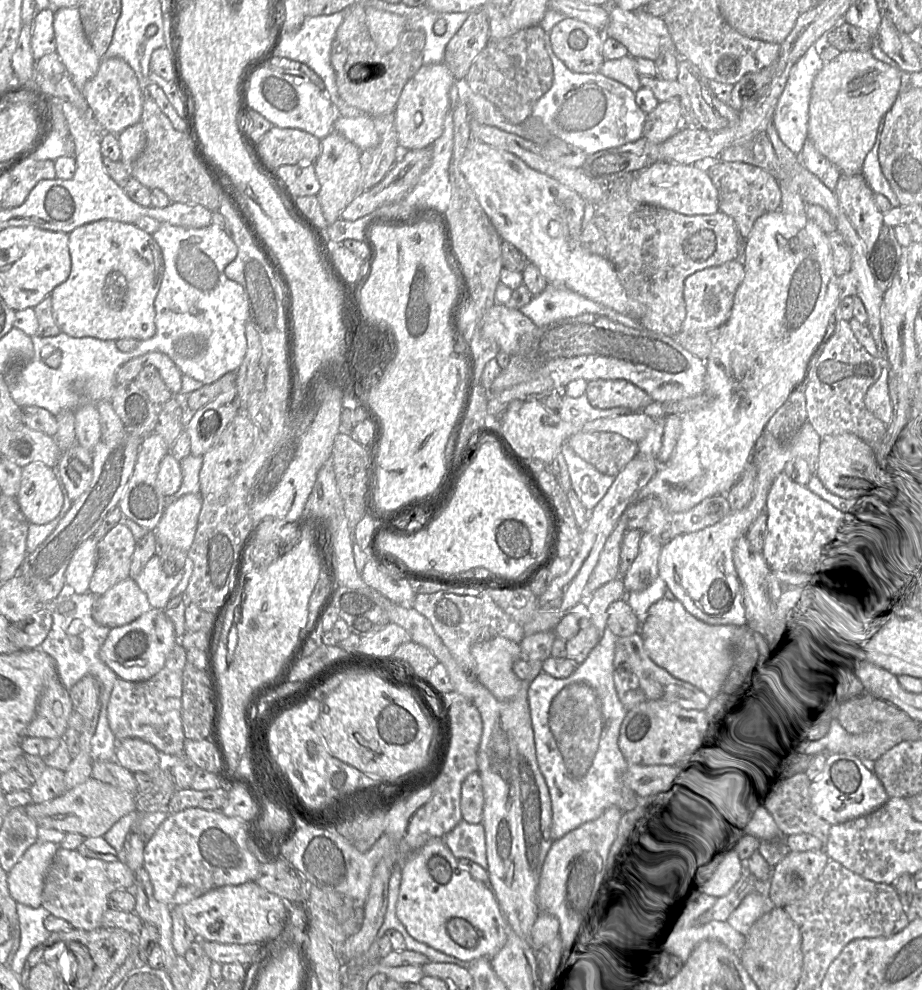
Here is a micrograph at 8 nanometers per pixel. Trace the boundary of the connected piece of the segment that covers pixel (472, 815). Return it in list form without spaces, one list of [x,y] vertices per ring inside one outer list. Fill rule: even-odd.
[[[478,772],[470,773],[463,781],[460,796],[462,820],[469,824],[480,824],[483,818],[484,794]]]

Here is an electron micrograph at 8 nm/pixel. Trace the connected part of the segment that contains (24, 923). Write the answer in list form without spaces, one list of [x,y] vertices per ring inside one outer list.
[[[17,903],[16,910],[20,926],[20,945],[10,968],[21,974],[28,956],[34,948],[42,944],[50,933],[44,927],[44,919],[50,915],[42,905],[36,908]]]

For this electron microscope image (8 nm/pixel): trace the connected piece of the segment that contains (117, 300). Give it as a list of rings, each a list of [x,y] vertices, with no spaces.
[[[102,219],[75,228],[69,234],[71,271],[63,283],[50,293],[52,314],[61,332],[74,337],[101,340],[133,338],[138,341],[154,336],[154,301],[163,278],[165,265],[161,249],[151,234],[134,223]]]

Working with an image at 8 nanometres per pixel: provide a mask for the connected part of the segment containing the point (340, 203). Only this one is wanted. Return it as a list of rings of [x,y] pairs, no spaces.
[[[331,131],[321,139],[320,155],[314,163],[315,174],[320,184],[317,194],[324,218],[328,225],[340,218],[341,212],[360,194],[361,187],[361,150],[340,133]]]

